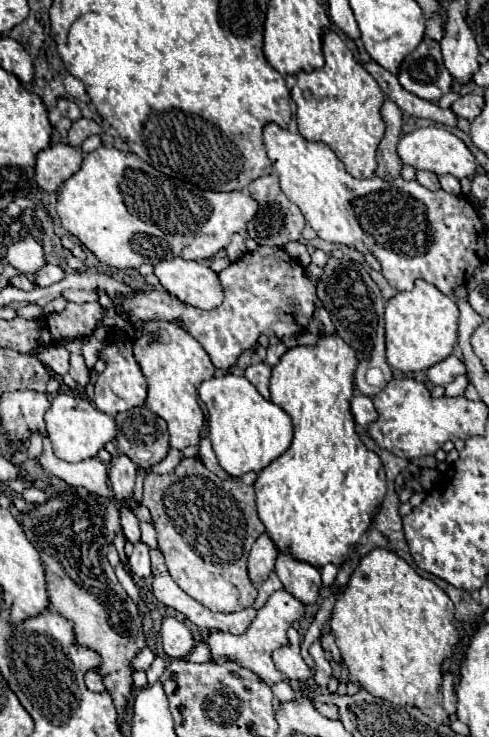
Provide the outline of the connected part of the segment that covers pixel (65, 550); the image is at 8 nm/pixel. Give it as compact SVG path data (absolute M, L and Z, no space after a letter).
M120 454L112 462L108 476L112 498L84 498L84 490L70 488L64 496L54 496L24 512L22 528L42 558L52 608L74 622L76 640L80 640L80 644L102 654L102 666L98 672L102 674L106 690L116 700L120 720L124 720L124 706L132 690L130 660L146 646L146 636L142 632L138 610L118 582L106 552L112 546L114 536L122 532L122 508L130 510L136 464L128 456Z

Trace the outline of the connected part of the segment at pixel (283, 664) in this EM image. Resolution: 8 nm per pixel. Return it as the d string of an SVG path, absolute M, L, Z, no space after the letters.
M294 628L288 630L288 640L290 646L282 646L276 652L272 652L274 666L286 676L286 678L296 678L296 680L308 680L312 678L312 670L300 656L298 648L298 632Z

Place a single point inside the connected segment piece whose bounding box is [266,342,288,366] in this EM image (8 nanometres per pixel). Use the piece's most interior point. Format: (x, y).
(274, 352)

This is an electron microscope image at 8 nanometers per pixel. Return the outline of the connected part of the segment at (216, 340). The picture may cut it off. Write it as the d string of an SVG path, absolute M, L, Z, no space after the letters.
M260 246L254 252L246 252L238 262L230 264L220 274L224 286L224 302L214 310L200 310L184 306L178 298L162 290L136 292L124 300L122 312L130 320L182 320L184 328L202 344L210 354L216 368L230 368L236 364L238 356L258 342L260 334L276 334L278 338L300 334L312 314L316 304L316 284L308 278L304 268L294 262L286 250Z

